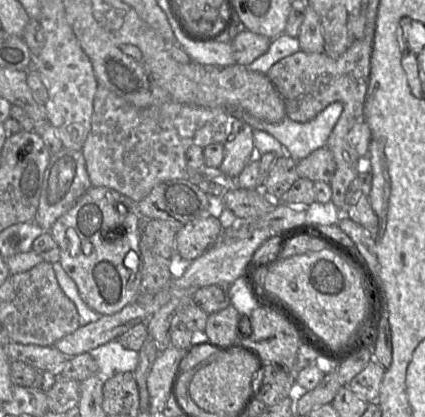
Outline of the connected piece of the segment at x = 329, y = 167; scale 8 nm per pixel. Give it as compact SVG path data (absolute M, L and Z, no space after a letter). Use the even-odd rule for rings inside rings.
M326 146L319 148L298 161L297 170L300 177L330 183L336 170L334 155Z

